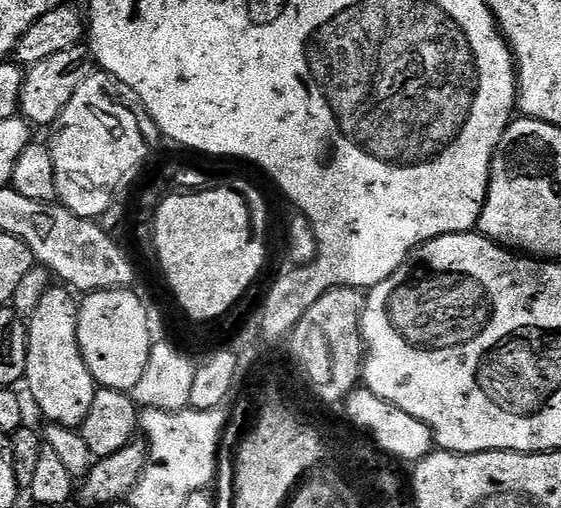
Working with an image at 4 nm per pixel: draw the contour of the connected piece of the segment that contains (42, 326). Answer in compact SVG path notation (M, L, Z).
M53 286L46 294L42 294L42 302L38 302L38 310L34 310L34 314L28 320L28 353L26 374L23 378L23 383L28 384L27 395L30 400L32 395L32 400L36 403L37 410L45 416L45 421L48 424L61 424L63 427L75 430L86 422L86 414L90 414L90 406L94 406L94 394L98 387L78 346L79 313L80 305L77 297L67 287Z

